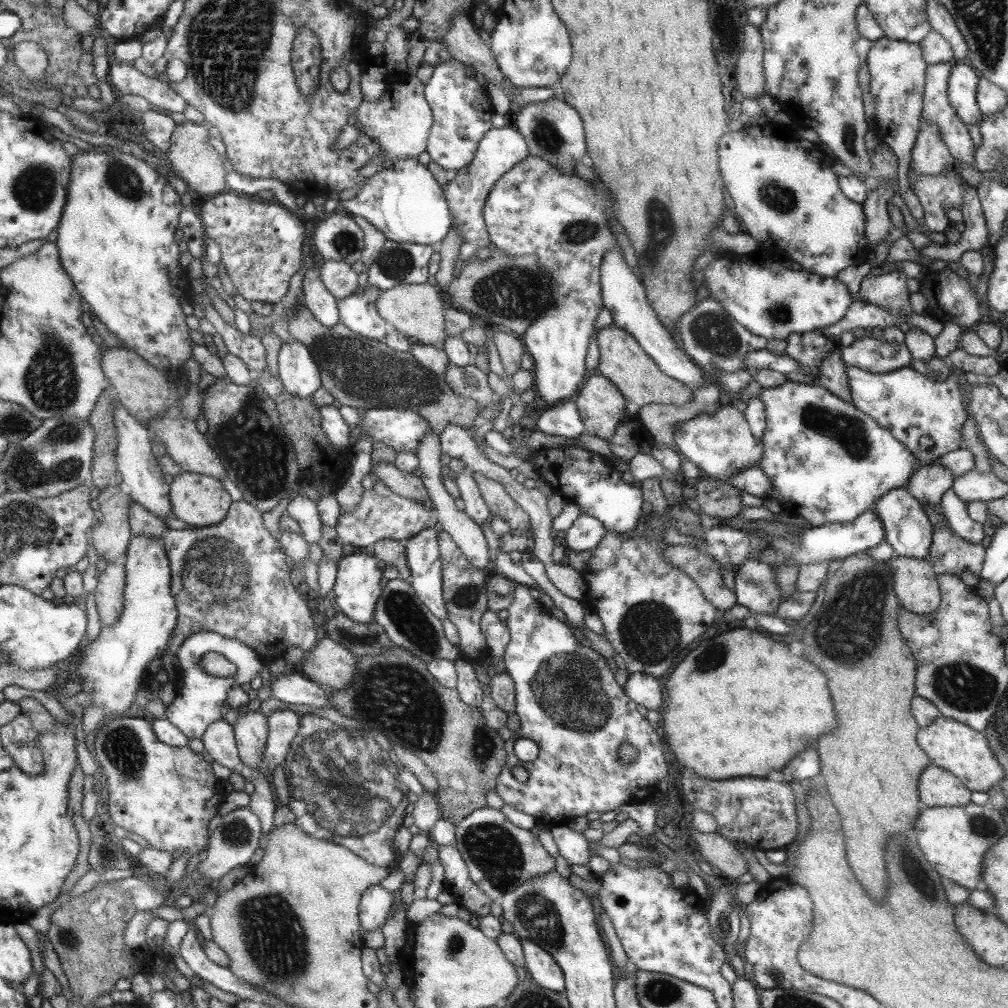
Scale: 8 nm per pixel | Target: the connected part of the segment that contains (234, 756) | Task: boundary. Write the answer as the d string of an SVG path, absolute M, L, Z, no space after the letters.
M224 718L208 726L201 739L206 752L222 766L234 771L242 764L235 740L235 731Z

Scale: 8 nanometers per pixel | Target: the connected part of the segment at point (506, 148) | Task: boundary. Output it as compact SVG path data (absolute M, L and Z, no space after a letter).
M513 124L504 128L492 128L479 143L475 159L464 169L450 174L448 184L443 186L443 194L448 201L452 214L452 227L460 231L461 248L460 260L466 261L475 258L476 251L488 247L491 242L490 233L487 231L486 217L483 208L494 190L495 184L507 175L516 164L522 163L530 155L530 146L527 140Z

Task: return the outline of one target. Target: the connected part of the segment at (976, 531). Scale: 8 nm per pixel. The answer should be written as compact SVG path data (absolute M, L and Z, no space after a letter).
M948 489L940 502L941 514L953 532L966 542L981 544L986 535L984 525L974 521L967 511L967 504L952 490Z

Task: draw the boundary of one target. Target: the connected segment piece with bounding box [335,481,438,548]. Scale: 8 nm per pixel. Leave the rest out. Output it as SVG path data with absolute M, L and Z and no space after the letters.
M375 481L372 489L362 493L360 503L352 511L341 511L336 521L336 532L343 544L371 548L379 540L411 539L427 528L435 528L438 520L432 508L420 501L403 497L392 492L382 481Z

